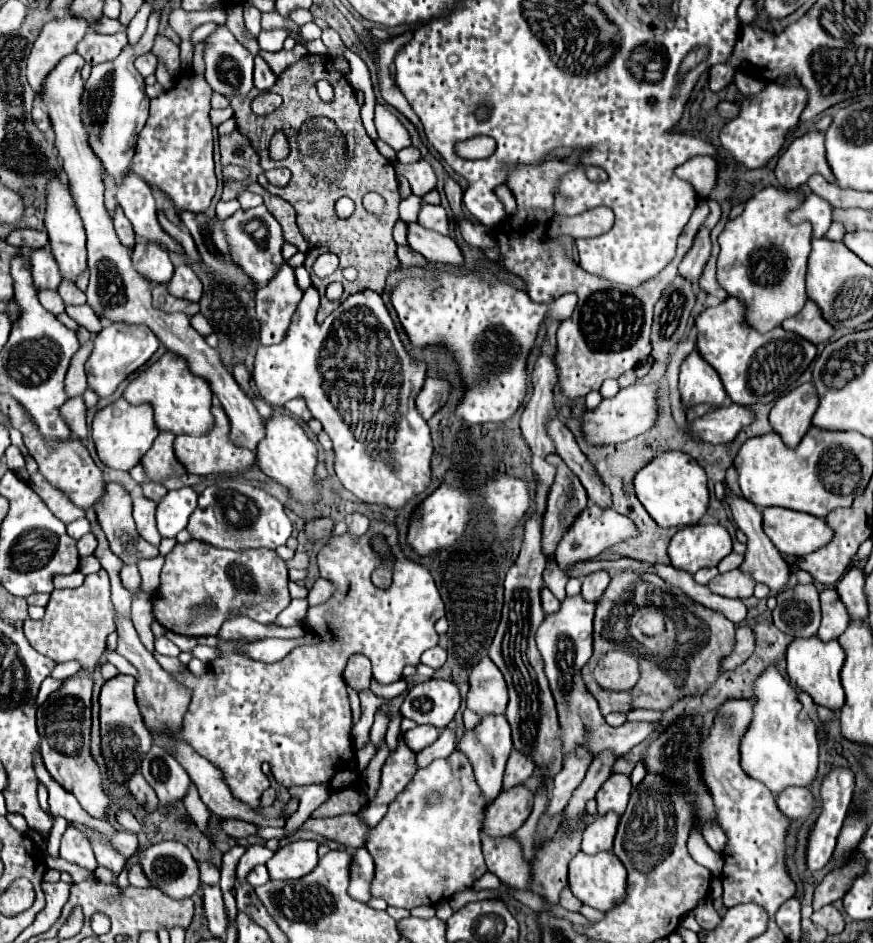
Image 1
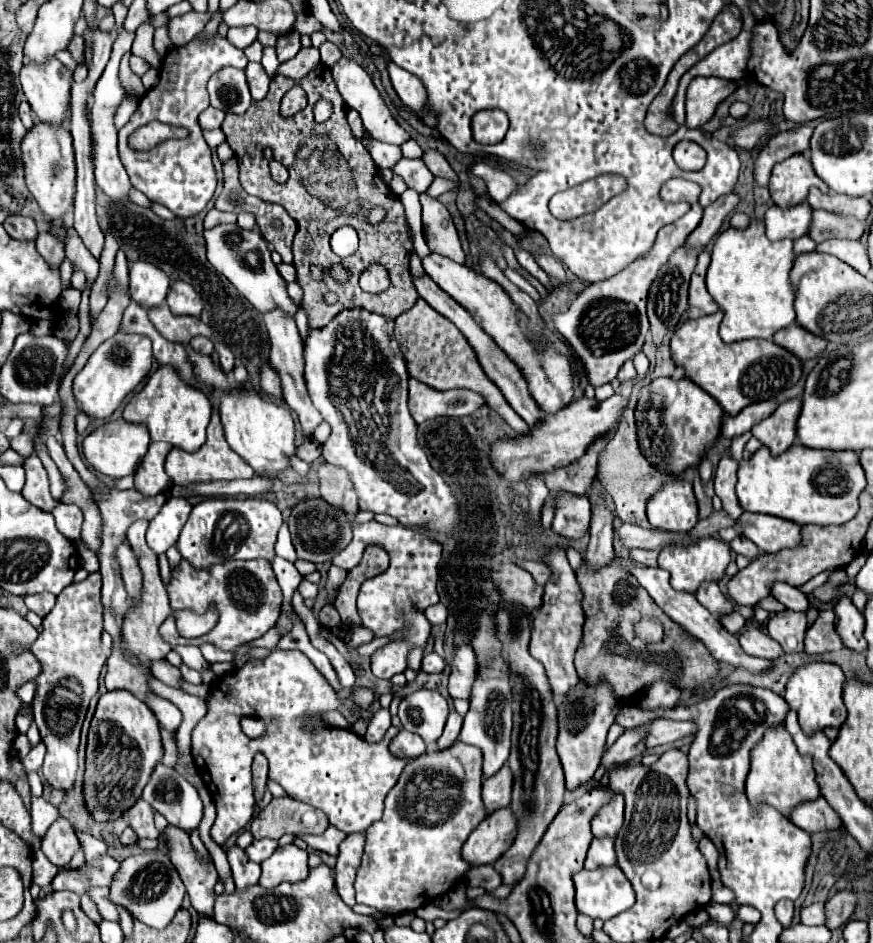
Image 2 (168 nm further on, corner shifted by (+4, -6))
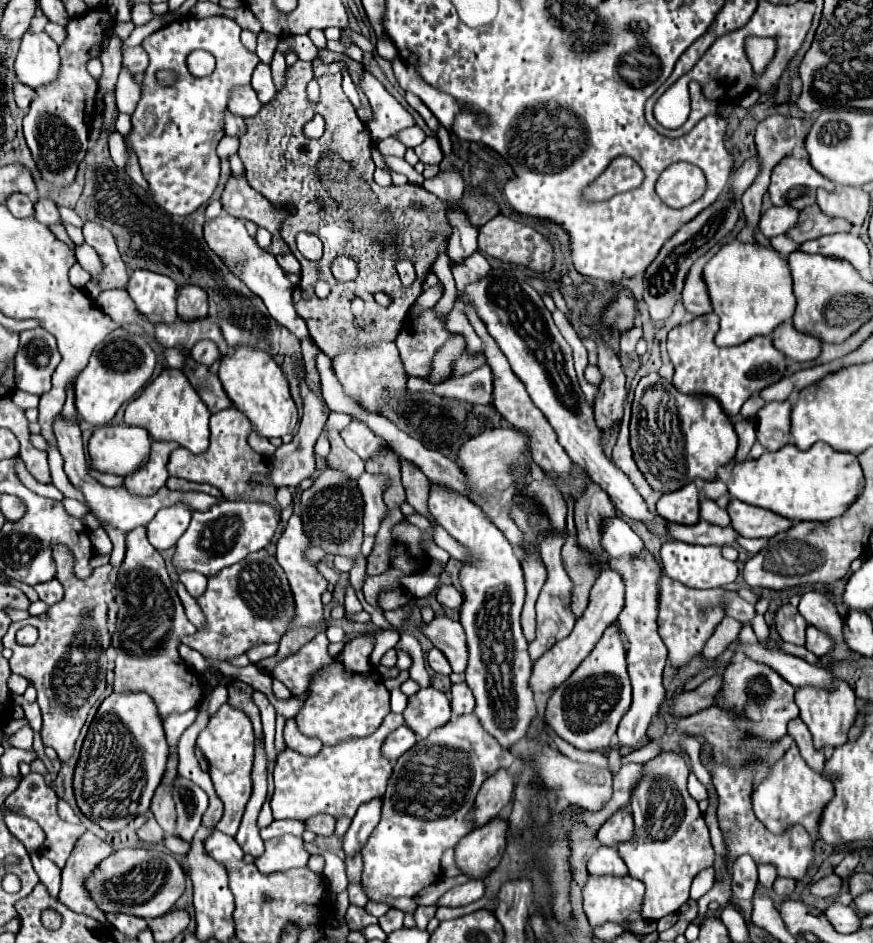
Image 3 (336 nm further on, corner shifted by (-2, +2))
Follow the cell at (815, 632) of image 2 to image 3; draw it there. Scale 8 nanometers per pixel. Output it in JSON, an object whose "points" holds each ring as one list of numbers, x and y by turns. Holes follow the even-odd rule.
{"points":[[809,625,807,627,807,643,805,643,805,647,809,651,813,651,817,657,823,657,835,647,835,639,831,639,831,635,827,635,825,631,817,631,817,627]]}

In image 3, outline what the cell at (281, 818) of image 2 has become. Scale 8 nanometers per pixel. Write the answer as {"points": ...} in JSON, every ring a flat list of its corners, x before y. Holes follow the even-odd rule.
{"points":[[313,815,305,821,305,829,313,831,315,835,331,835,335,829,335,817,331,815]]}

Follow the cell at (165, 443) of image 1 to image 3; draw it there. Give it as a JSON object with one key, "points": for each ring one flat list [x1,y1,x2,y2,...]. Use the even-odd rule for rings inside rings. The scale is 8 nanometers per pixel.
{"points":[[153,441,147,465,139,467,125,477,125,487,137,495,155,495,169,479,167,461,173,449,179,445,175,441]]}

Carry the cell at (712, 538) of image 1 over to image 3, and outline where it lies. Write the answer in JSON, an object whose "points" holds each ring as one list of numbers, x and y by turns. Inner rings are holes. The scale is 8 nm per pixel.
{"points":[[667,541,661,547,661,565,663,571,693,589,711,589,711,587,727,587,737,579,737,565,727,561,721,555,721,547,703,547,703,545,687,545,683,541]]}

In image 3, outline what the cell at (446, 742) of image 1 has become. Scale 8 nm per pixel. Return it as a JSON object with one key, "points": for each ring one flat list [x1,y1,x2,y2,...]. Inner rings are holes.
{"points":[[465,683,453,685,451,693,453,693,453,697,451,697,451,709,453,709,453,717,465,715,465,713,473,713,475,699,473,699,471,689,469,689]]}

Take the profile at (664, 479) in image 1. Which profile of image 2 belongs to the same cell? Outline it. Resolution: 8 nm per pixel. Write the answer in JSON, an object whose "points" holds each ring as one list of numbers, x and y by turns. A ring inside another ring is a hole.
{"points":[[683,479,669,481,653,499,649,499,647,517,649,523,661,531,691,531,699,521,693,487]]}

